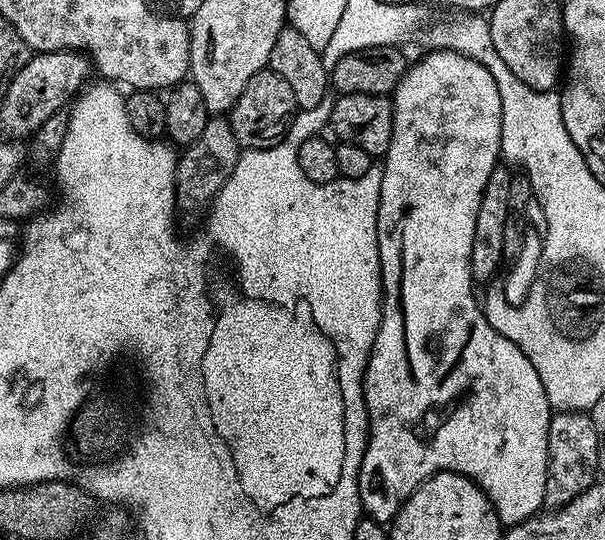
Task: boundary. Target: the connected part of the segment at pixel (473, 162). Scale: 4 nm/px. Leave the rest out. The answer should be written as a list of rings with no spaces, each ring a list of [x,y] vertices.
[[[432,49],[425,59],[411,64],[407,74],[396,86],[390,98],[394,111],[394,130],[390,149],[382,156],[382,193],[378,205],[376,228],[378,229],[378,253],[380,254],[380,286],[382,302],[380,305],[380,324],[376,335],[372,336],[372,351],[368,354],[368,363],[364,366],[362,378],[364,390],[364,409],[368,414],[368,444],[364,446],[364,456],[358,477],[360,505],[363,514],[377,523],[391,524],[400,507],[422,485],[424,479],[436,471],[458,471],[475,481],[483,491],[487,491],[488,500],[496,509],[496,516],[501,524],[522,523],[535,516],[544,507],[544,490],[548,480],[548,420],[550,408],[548,398],[542,389],[530,357],[514,345],[502,333],[498,333],[488,323],[483,313],[478,295],[474,290],[472,270],[470,269],[470,249],[474,249],[474,223],[478,221],[478,207],[482,205],[482,193],[490,175],[498,165],[500,154],[500,130],[502,129],[502,107],[498,97],[498,87],[492,75],[481,63],[467,59],[456,51]]]

